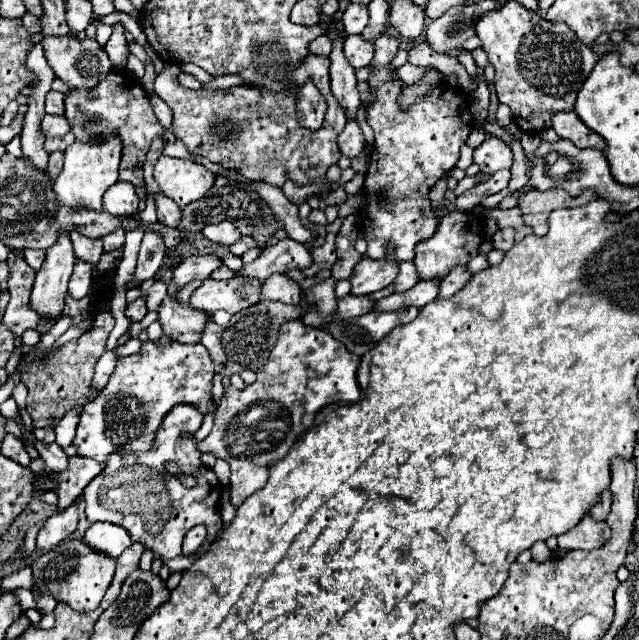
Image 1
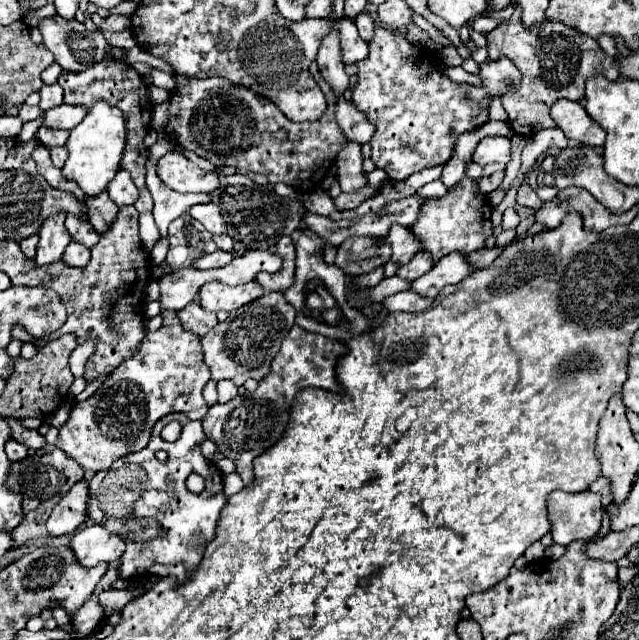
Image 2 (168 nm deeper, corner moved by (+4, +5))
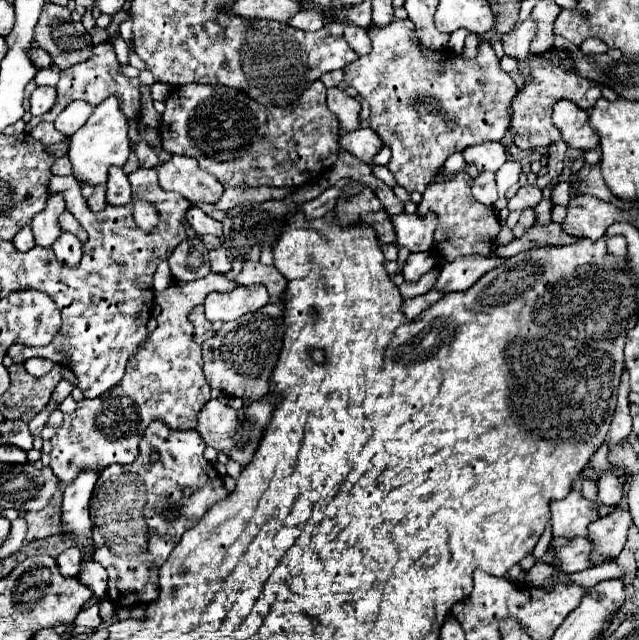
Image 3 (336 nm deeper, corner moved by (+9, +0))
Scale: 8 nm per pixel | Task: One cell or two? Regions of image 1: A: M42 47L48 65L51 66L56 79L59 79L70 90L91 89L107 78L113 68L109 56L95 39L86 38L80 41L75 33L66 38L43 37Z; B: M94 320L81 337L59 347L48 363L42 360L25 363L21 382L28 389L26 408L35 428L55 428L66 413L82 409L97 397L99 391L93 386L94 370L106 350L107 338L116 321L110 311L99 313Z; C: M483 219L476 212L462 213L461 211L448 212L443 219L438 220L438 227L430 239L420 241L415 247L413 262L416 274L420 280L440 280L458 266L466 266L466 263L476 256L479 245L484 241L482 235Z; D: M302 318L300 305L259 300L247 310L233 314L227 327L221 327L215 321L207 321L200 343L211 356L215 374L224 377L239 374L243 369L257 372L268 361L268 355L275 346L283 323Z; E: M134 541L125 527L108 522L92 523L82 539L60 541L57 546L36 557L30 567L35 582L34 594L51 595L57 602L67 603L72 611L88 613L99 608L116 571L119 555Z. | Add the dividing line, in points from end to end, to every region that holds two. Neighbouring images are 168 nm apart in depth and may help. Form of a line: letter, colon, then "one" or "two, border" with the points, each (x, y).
A: one
B: one
C: one
D: one
E: two, border (82, 539), (96, 550), (100, 550), (104, 554), (108, 554), (116, 559)

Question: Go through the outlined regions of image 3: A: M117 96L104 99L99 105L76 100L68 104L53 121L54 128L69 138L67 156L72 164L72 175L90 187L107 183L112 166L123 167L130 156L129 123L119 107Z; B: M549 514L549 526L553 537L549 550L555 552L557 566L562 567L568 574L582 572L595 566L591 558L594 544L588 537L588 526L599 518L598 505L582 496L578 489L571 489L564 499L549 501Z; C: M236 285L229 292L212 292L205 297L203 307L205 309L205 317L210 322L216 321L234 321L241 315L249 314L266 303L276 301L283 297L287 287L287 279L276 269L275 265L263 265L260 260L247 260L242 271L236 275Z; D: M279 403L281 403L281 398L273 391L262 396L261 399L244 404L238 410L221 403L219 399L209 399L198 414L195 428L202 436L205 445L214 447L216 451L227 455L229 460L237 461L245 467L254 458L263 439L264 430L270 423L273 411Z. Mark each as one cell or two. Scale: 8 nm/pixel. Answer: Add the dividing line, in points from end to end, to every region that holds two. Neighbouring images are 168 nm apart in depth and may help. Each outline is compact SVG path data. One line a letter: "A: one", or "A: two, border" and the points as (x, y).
A: two, border (94, 106), (87, 119), (69, 138)
B: two, border (587, 537), (578, 536), (570, 539), (556, 537), (553, 539)
C: two, border (236, 284), (251, 285), (260, 283), (272, 300)
D: one

